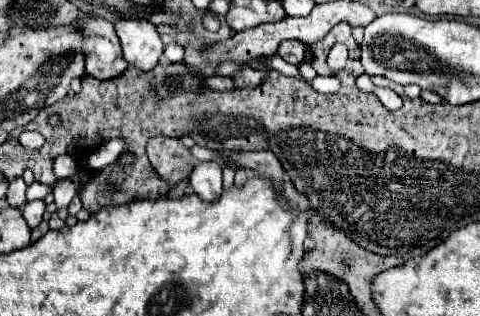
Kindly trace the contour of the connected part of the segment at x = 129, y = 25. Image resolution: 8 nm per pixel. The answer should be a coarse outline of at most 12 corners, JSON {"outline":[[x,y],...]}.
{"outline":[[149,20],[115,22],[123,60],[139,70],[157,66],[163,42]]}

